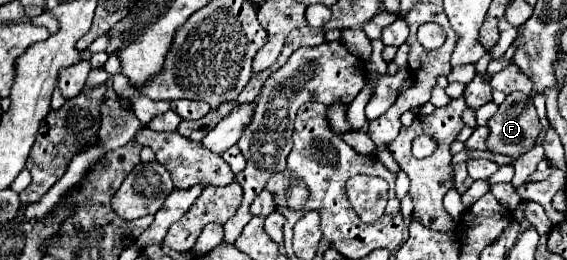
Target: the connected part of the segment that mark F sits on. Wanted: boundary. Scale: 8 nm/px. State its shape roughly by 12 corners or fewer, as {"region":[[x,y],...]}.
{"region":[[511,92],[487,122],[487,150],[517,160],[541,130],[529,96]]}

